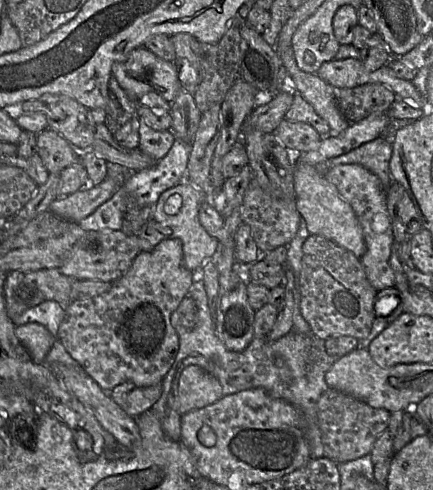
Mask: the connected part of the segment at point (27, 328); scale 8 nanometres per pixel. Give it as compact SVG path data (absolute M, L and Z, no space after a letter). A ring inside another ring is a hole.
M37 323L16 326L15 334L37 363L45 363L49 351L57 340L43 325Z

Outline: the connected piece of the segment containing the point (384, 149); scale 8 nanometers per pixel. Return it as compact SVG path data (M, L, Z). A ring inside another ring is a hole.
M383 134L373 141L363 144L344 155L326 160L314 167L324 174L337 165L359 164L375 174L384 189L387 190L392 181L389 170L391 155L391 138Z

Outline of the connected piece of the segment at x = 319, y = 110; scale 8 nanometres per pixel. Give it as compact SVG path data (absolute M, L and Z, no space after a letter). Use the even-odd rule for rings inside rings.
M291 46L281 53L281 60L294 92L301 94L316 113L329 124L328 136L336 136L344 132L350 122L346 120L337 106L333 86L314 73L302 71L297 65Z

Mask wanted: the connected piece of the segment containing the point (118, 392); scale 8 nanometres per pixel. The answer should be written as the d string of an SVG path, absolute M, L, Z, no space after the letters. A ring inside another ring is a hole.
M132 382L119 384L108 392L109 397L130 417L136 418L151 409L161 395L162 383L137 387Z

